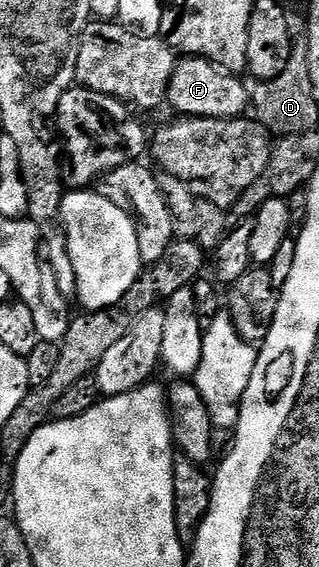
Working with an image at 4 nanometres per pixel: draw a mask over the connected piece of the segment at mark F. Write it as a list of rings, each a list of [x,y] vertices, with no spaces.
[[[181,58],[168,86],[167,106],[172,106],[177,116],[190,119],[234,119],[243,116],[250,107],[250,91],[248,87],[244,88],[240,79],[243,78],[237,72],[227,71],[208,59]]]

